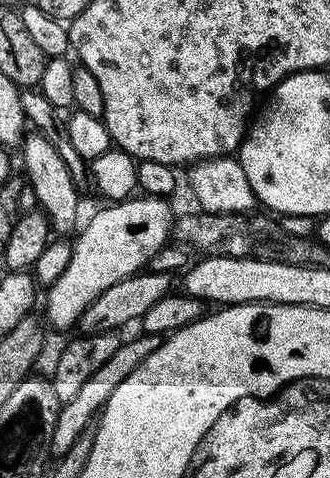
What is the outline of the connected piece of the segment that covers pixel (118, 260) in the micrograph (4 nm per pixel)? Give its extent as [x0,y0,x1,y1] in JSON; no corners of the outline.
[43,196,175,330]

